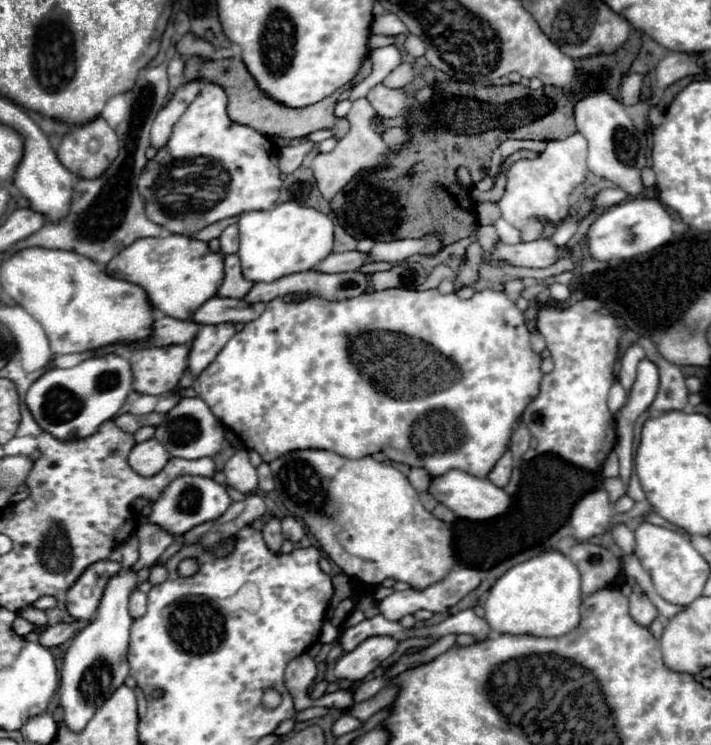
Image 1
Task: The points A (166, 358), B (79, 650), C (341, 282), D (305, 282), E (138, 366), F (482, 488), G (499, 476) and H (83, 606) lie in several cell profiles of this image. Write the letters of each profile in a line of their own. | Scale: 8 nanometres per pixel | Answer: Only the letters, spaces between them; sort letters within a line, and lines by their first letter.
A E
B
C D
F
G
H

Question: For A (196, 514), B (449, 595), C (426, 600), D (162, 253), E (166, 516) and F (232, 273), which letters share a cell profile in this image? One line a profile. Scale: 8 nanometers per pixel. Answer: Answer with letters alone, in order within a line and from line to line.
A E
B C
D
F

